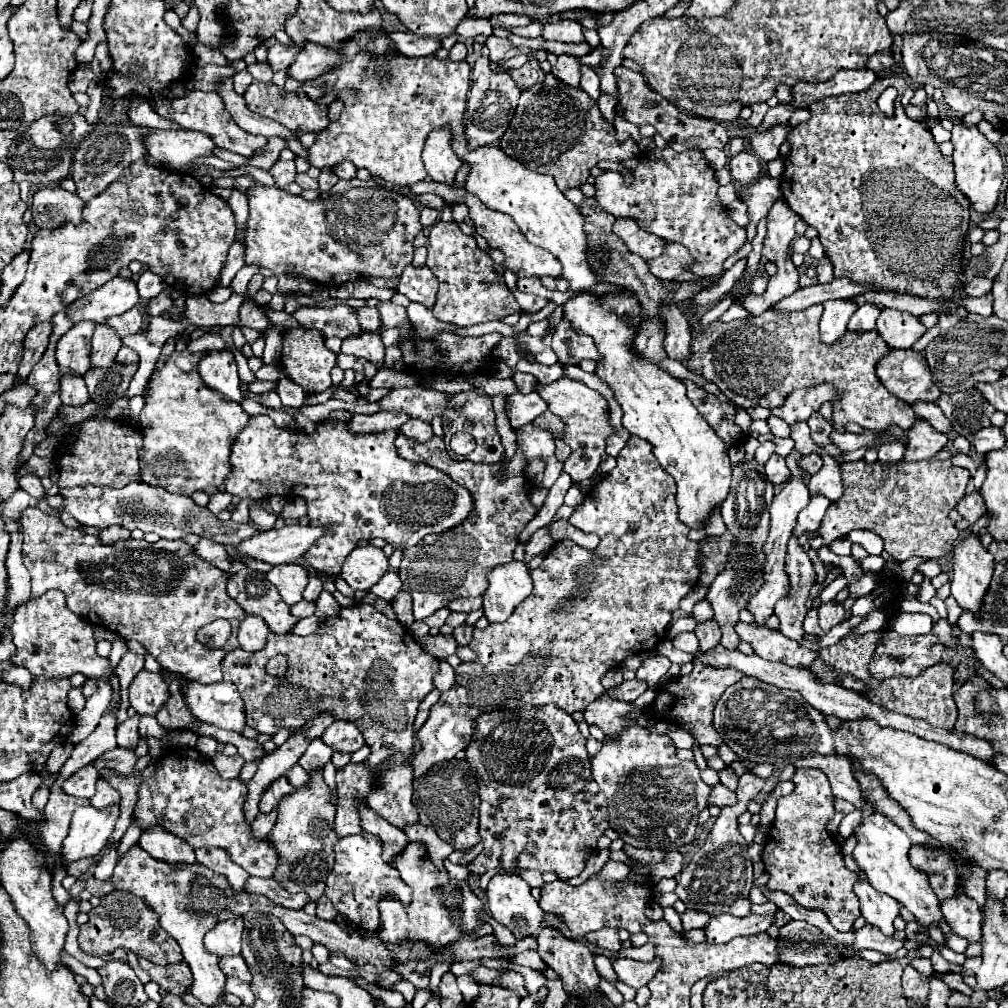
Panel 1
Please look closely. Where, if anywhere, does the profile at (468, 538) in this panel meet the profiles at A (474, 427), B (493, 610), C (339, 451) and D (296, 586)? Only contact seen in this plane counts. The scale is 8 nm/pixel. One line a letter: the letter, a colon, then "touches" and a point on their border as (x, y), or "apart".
A: touches (472, 461)
B: touches (489, 574)
C: touches (443, 473)
D: apart

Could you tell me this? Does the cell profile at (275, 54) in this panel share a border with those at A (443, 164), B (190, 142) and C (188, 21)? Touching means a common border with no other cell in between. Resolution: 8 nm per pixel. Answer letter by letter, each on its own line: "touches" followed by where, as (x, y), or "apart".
A: apart
B: apart
C: apart

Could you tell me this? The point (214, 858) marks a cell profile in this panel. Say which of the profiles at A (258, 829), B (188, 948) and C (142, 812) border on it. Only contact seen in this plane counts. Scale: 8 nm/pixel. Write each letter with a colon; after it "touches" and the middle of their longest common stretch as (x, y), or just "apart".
A: apart
B: touches (218, 874)
C: touches (226, 854)

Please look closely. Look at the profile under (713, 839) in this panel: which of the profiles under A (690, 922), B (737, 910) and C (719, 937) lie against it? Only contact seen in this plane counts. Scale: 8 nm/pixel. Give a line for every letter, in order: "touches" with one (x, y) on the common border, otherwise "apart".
A: touches (699, 911)
B: touches (734, 901)
C: touches (719, 914)

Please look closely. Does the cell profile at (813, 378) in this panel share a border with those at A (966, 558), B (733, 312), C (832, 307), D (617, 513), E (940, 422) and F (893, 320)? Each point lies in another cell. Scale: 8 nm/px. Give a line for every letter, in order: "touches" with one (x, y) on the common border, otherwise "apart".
A: apart
B: touches (734, 319)
C: touches (819, 330)
D: apart
E: touches (913, 411)
F: touches (882, 338)

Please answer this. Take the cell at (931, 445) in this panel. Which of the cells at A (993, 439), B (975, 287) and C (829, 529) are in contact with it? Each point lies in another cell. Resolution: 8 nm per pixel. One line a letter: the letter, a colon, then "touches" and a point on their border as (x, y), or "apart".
A: apart
B: apart
C: touches (917, 460)

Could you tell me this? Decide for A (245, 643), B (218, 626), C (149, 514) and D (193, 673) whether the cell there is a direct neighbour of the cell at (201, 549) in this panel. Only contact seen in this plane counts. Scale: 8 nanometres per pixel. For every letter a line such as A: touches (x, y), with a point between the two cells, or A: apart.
A: apart
B: apart
C: touches (213, 540)
D: touches (206, 561)

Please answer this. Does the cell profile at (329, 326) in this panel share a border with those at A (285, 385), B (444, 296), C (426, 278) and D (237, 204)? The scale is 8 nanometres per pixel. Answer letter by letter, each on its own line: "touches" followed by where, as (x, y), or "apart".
A: apart
B: apart
C: apart
D: apart

